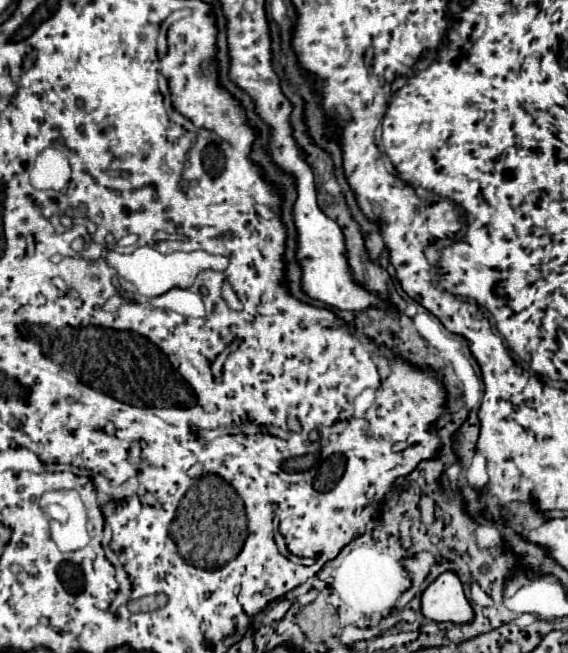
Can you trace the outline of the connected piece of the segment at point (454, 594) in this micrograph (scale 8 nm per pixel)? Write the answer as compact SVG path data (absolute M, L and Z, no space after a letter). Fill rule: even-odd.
M452 572L440 574L438 580L434 584L430 584L428 592L426 592L426 598L422 592L422 602L432 604L432 606L444 606L444 612L422 612L426 618L430 618L434 622L452 622L452 624L468 624L474 618L474 610L462 592L462 584L460 584L458 576L454 576Z

